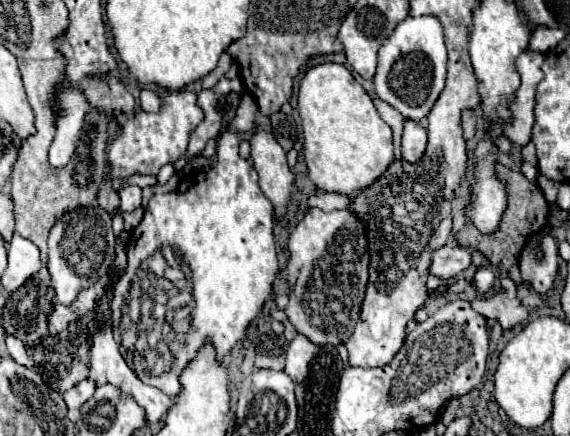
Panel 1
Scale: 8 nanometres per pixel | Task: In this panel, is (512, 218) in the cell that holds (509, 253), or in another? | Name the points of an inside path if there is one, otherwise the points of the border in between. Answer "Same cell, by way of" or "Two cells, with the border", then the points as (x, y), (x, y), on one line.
Same cell, by way of (514, 236)

